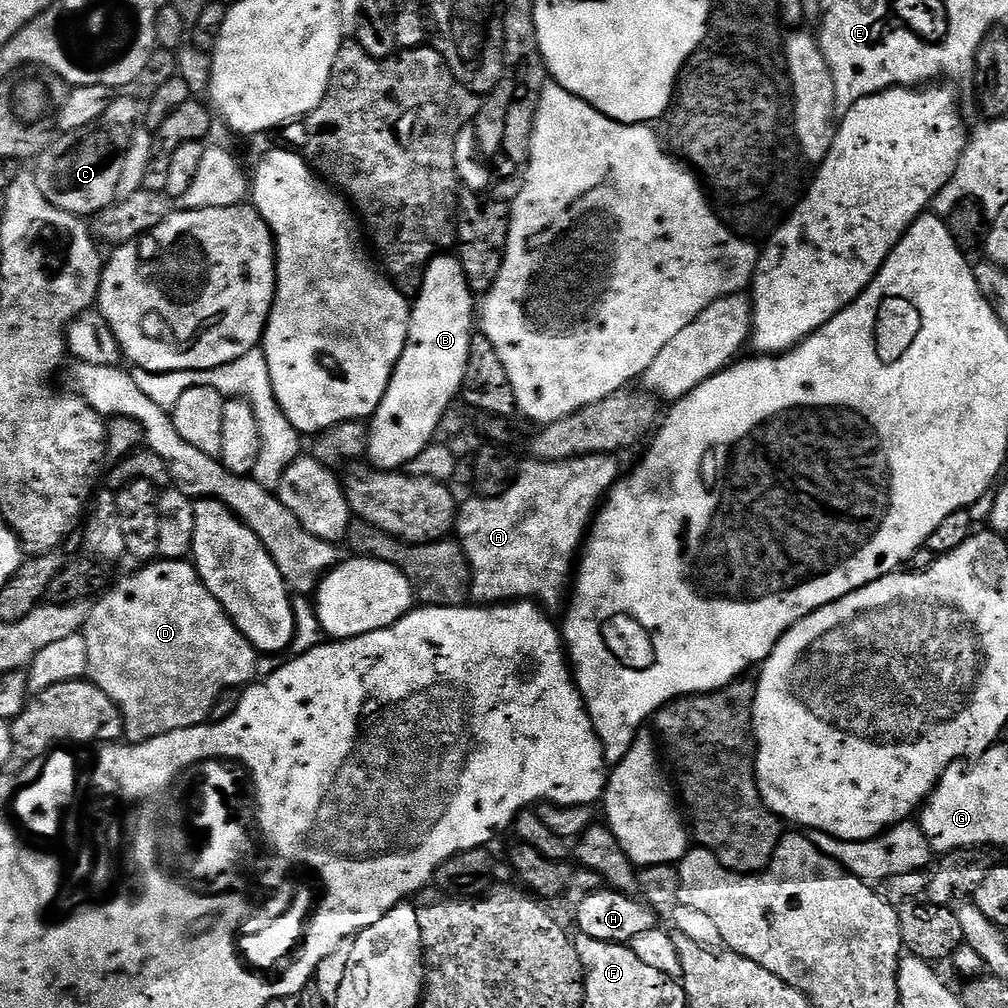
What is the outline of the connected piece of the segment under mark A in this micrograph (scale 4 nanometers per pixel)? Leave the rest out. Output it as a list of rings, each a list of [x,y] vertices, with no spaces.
[[[612,454],[576,456],[572,460],[532,458],[529,464],[519,465],[516,479],[501,496],[475,498],[461,503],[454,532],[472,568],[471,599],[480,606],[517,600],[533,600],[549,609],[558,607],[560,599],[562,604],[574,572],[574,561],[581,551],[594,513],[608,489],[621,479],[622,471],[616,460],[619,459]]]

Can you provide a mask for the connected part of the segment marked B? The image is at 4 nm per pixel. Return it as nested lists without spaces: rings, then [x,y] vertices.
[[[452,254],[436,255],[435,258],[429,262],[426,271],[424,271],[424,281],[420,287],[420,292],[414,297],[414,303],[410,308],[412,317],[408,323],[408,337],[406,338],[406,346],[402,350],[402,358],[398,358],[398,366],[390,378],[390,386],[386,390],[386,394],[382,398],[378,410],[370,417],[368,451],[366,456],[377,469],[400,470],[410,462],[410,458],[418,458],[418,454],[422,454],[422,450],[427,444],[433,443],[432,435],[434,434],[434,430],[438,427],[438,422],[442,421],[442,414],[445,413],[446,408],[461,395],[464,387],[464,375],[466,374],[466,358],[470,354],[470,342],[474,335],[474,300],[472,304],[472,299],[474,299],[474,293],[466,282],[466,274],[464,273],[464,268],[461,266],[459,259]]]

